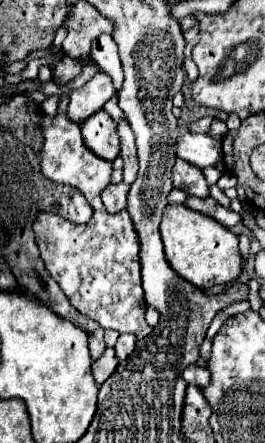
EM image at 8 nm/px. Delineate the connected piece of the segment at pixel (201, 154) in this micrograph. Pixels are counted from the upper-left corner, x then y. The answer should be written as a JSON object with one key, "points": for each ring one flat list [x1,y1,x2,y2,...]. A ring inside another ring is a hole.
{"points":[[183,133,175,143,175,155,199,169,215,165,223,159,221,141,199,133]]}

